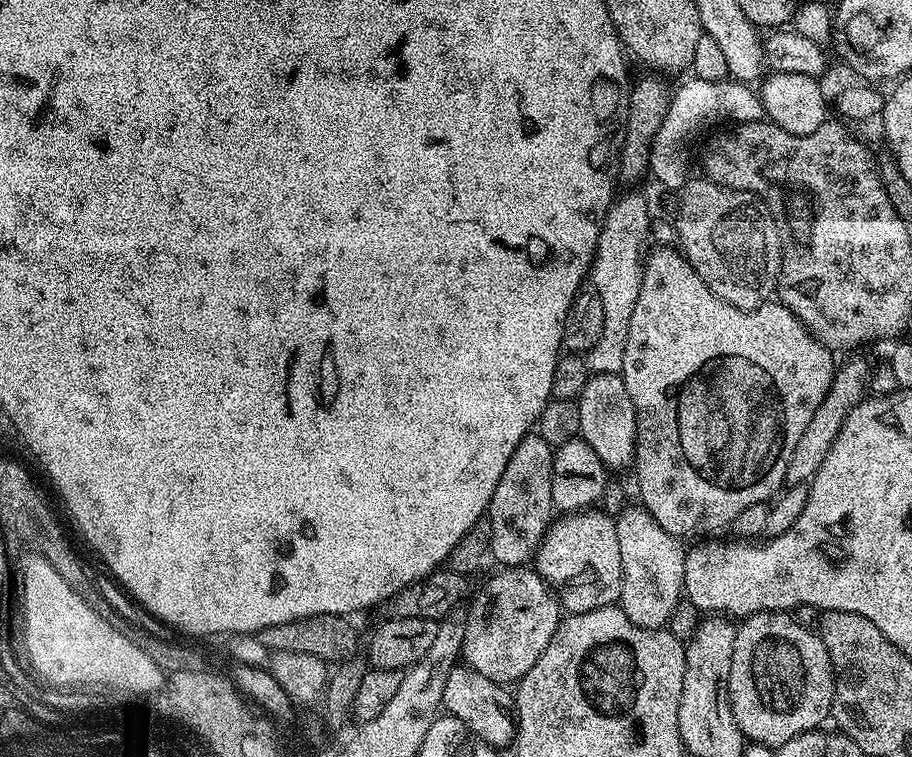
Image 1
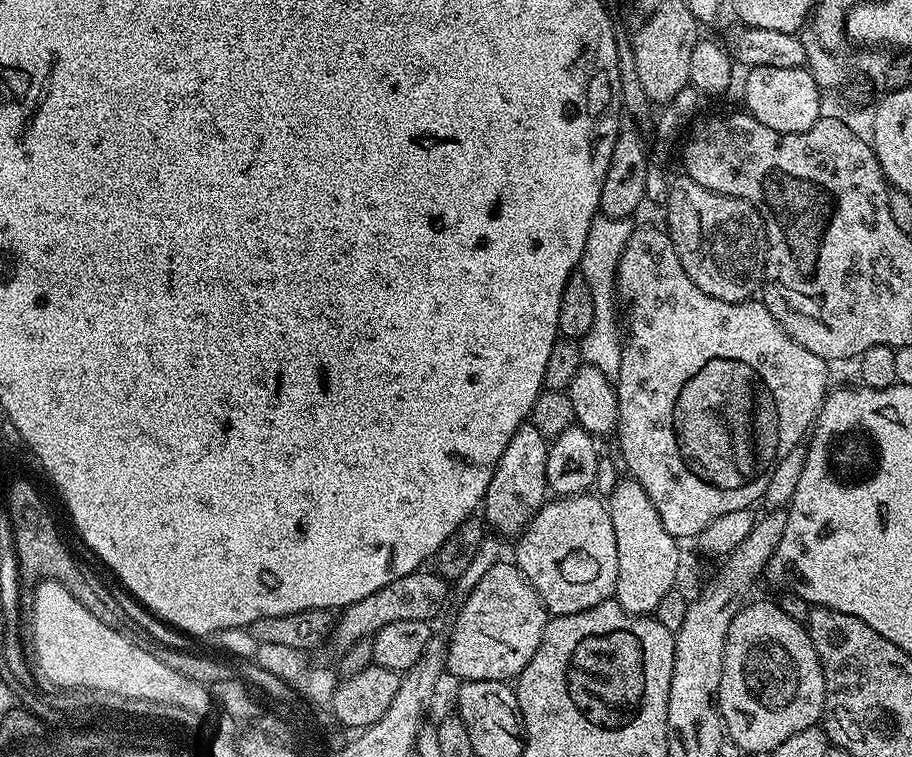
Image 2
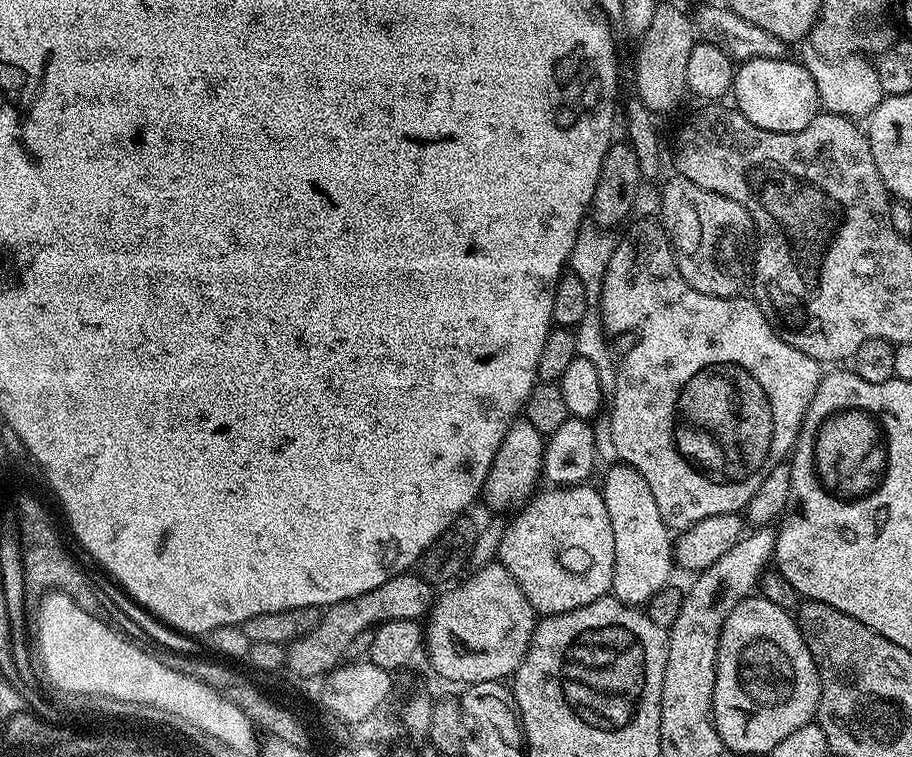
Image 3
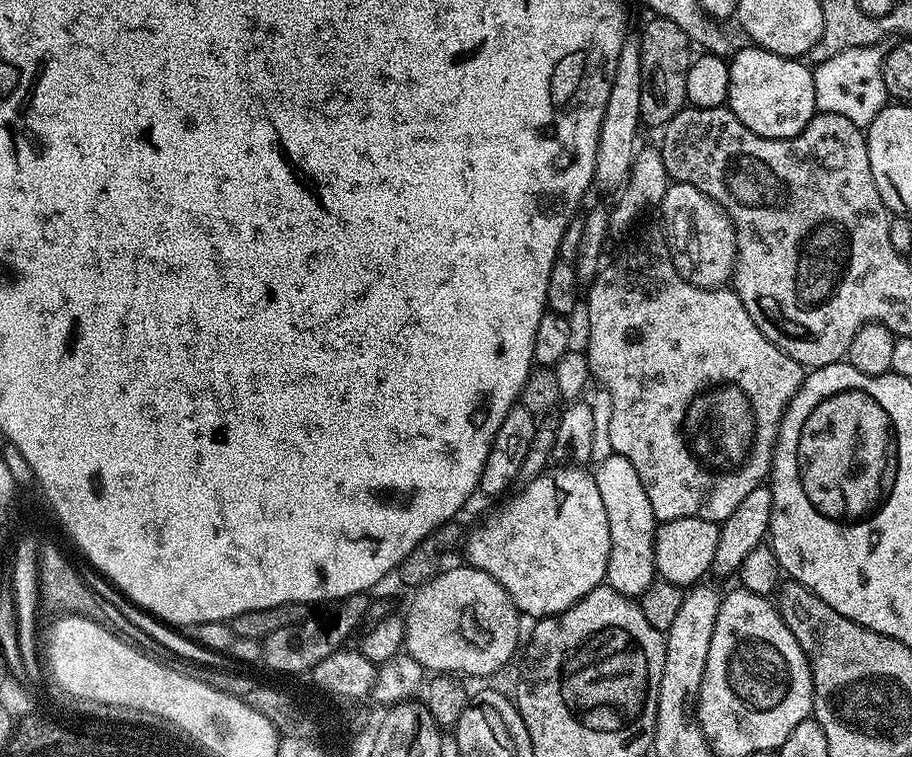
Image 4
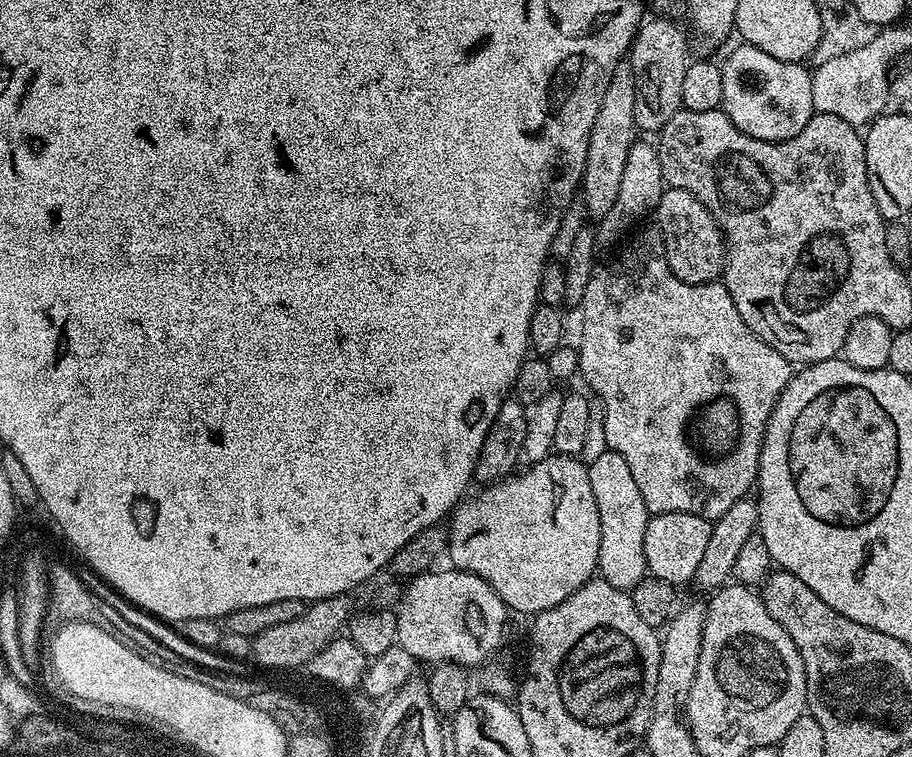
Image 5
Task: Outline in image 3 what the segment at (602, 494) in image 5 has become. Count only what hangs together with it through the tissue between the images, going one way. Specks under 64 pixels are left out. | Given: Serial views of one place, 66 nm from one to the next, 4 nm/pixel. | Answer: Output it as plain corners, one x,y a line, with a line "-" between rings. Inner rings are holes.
623,462
613,463
607,470
609,472
604,476
602,491
606,514
610,514
610,526
614,526
614,578
611,595
624,604
644,606
650,598
654,598
654,594
658,594
658,590
669,587
671,580
668,579
672,576
672,568
674,569
674,540
662,514
658,514
654,494
650,494
650,486
646,486
646,478
642,478
638,470

